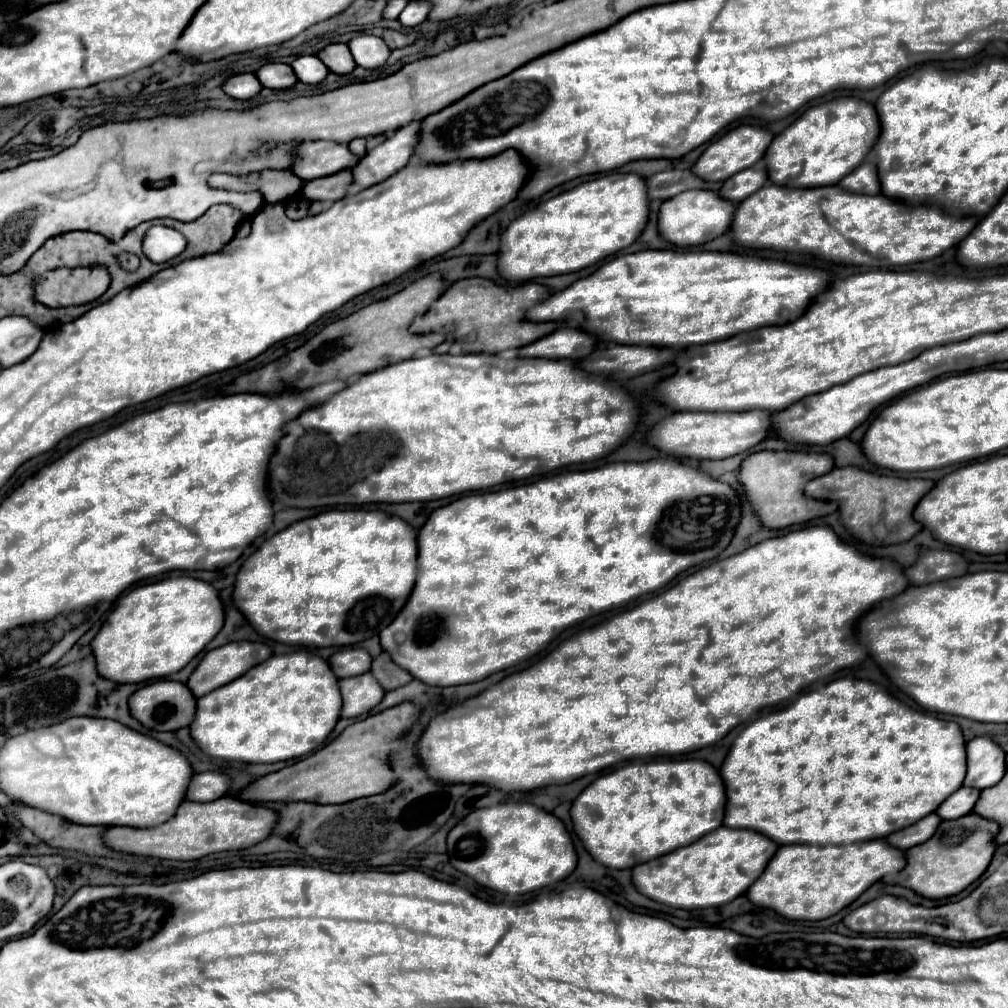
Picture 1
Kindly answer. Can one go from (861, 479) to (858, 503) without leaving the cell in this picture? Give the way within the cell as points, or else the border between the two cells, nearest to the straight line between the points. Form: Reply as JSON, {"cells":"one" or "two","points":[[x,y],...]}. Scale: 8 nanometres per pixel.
{"cells":"one","points":[[865,491]]}

